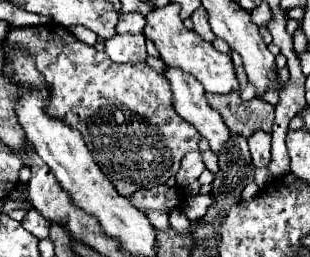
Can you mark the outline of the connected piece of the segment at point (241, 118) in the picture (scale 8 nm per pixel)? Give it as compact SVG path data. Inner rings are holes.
M238 92L208 94L208 102L218 110L231 134L252 136L256 130L272 132L274 106L260 98L243 101Z

